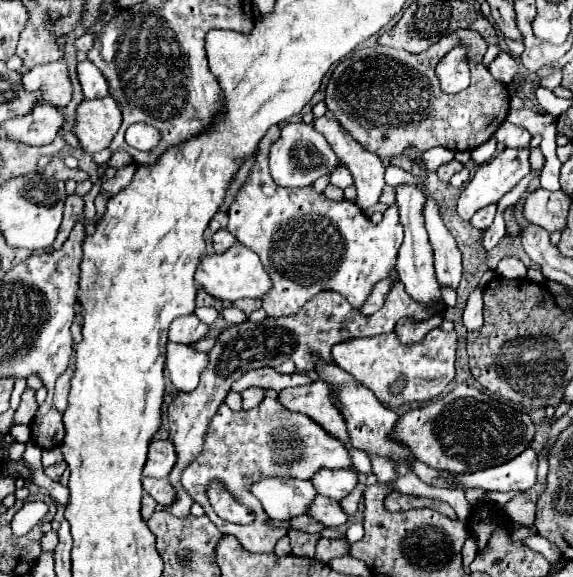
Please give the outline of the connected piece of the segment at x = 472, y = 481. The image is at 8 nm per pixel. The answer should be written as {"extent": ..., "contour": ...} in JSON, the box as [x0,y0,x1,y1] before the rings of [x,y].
{"extent":[458,447,538,491],"contour":[[[528,447],[518,457],[490,467],[486,471],[464,473],[458,477],[458,483],[464,487],[478,487],[484,491],[526,491],[536,485],[538,469],[538,451]]]}

